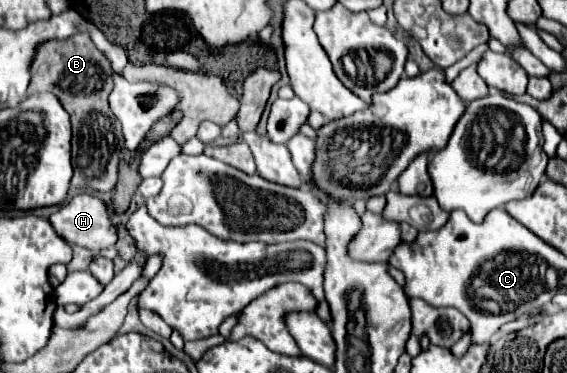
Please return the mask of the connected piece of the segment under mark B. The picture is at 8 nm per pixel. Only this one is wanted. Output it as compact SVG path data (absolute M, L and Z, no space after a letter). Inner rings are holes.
M76 33L64 41L44 41L36 47L30 63L30 85L26 97L36 91L48 91L58 97L72 119L72 187L108 193L118 177L118 159L122 131L118 119L108 109L108 93L112 91L110 65L96 49L88 33Z

